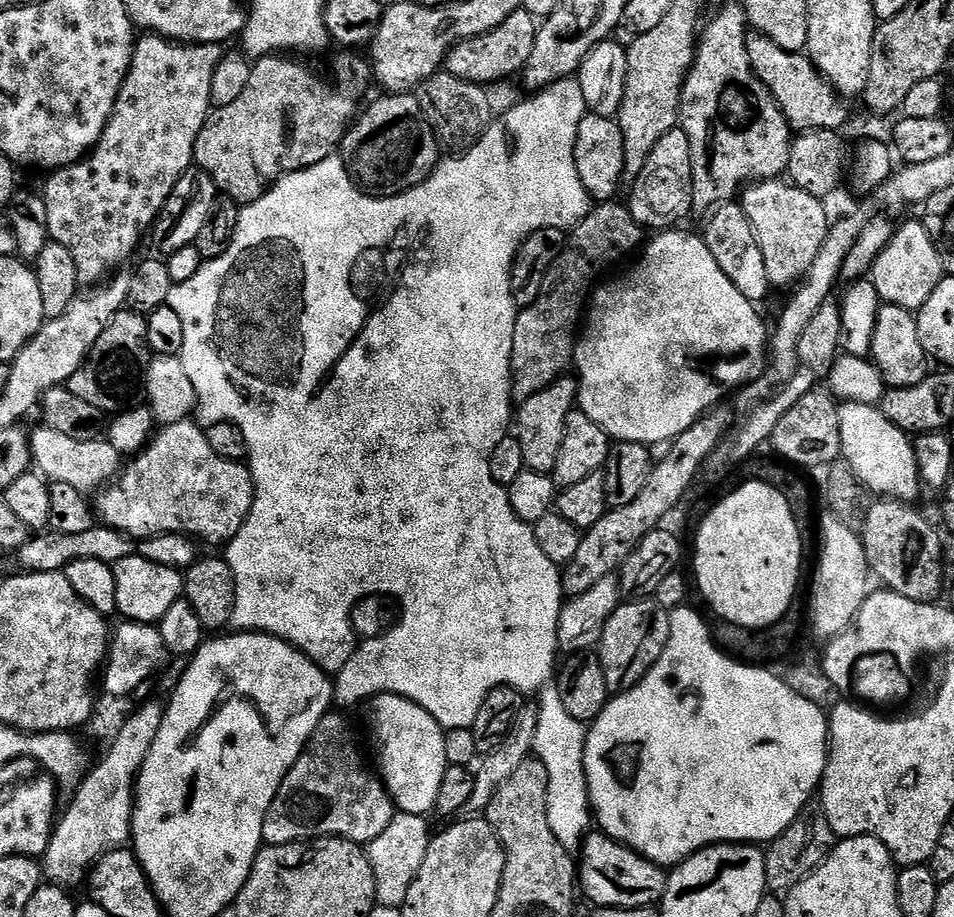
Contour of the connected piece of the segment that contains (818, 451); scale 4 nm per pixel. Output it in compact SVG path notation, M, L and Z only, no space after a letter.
M813 390L810 394L806 394L806 398L796 403L782 417L782 422L778 422L778 427L774 429L770 441L770 448L777 452L775 455L781 461L792 466L801 464L804 470L822 466L822 462L834 462L841 459L842 437L839 434L838 401L831 391L820 391Z

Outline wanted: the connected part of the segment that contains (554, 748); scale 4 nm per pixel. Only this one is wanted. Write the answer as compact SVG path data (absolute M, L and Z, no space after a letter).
M555 695L548 696L541 704L538 704L538 726L536 727L536 737L532 743L533 749L539 753L538 759L546 766L548 771L548 817L550 818L550 830L554 830L554 838L562 842L562 846L567 852L575 853L583 845L589 835L590 827L594 820L588 803L588 783L584 773L584 741L586 739L586 728L583 723L570 714L562 706L562 702Z

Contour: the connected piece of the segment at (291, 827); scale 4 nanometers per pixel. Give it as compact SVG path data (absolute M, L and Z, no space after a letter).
M330 710L324 719L318 722L314 734L308 739L304 753L297 758L294 766L286 774L278 794L274 794L274 802L270 802L270 810L266 810L264 819L264 844L302 844L305 840L318 840L329 836L337 836L339 840L349 840L361 846L367 846L378 838L394 815L398 812L384 788L384 782L375 771L364 765L364 756L348 729L348 724L336 710Z

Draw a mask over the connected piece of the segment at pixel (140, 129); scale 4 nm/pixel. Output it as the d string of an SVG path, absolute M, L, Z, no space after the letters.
M141 35L132 49L128 73L96 147L76 164L57 168L49 175L52 177L42 189L48 234L74 254L81 285L99 285L112 274L107 272L131 258L144 231L161 219L176 183L189 175L196 155L196 139L212 108L210 78L214 78L214 70L224 53L225 49L218 44L181 44L165 36Z

